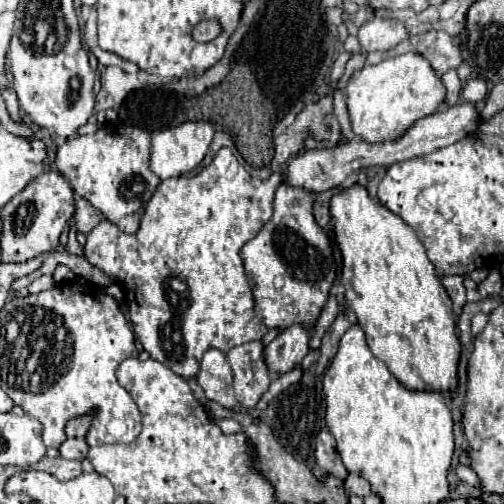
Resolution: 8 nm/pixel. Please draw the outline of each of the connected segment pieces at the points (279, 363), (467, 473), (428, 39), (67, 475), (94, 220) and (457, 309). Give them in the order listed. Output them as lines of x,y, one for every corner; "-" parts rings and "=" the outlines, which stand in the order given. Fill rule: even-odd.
290,326
276,336
264,348
264,362
270,374
286,374
300,366
302,358
308,354
308,340
312,332
302,330
302,326
=
458,464
458,466
456,466
456,474
458,474
458,478
460,478
462,482
466,482
466,484
470,484
470,486
474,486
474,488
480,486
478,474
476,474
468,464
=
430,30
426,34
420,34
420,36
410,36
406,42
402,42
394,50
368,54
366,56
366,66
378,64
378,62
382,62
386,58
392,58
392,56
400,56
402,52
416,52
416,54
424,56
438,74
444,74
446,70
458,68
462,64
460,46
454,44
454,40
446,32
=
44,456
36,464
36,468
54,474
58,480
70,480
70,478
76,478
76,476
82,474
82,468
80,468
78,460
66,460
66,458
60,458
60,456
58,458
=
78,198
76,200
76,216
74,218
76,218
78,232
90,234
90,230
94,226
98,226
98,222
102,220
102,214
90,202
86,202
84,198
=
444,276
442,284
450,296
450,300
454,302
454,314
458,316
462,312
462,306
466,304
466,288
462,284
460,276

